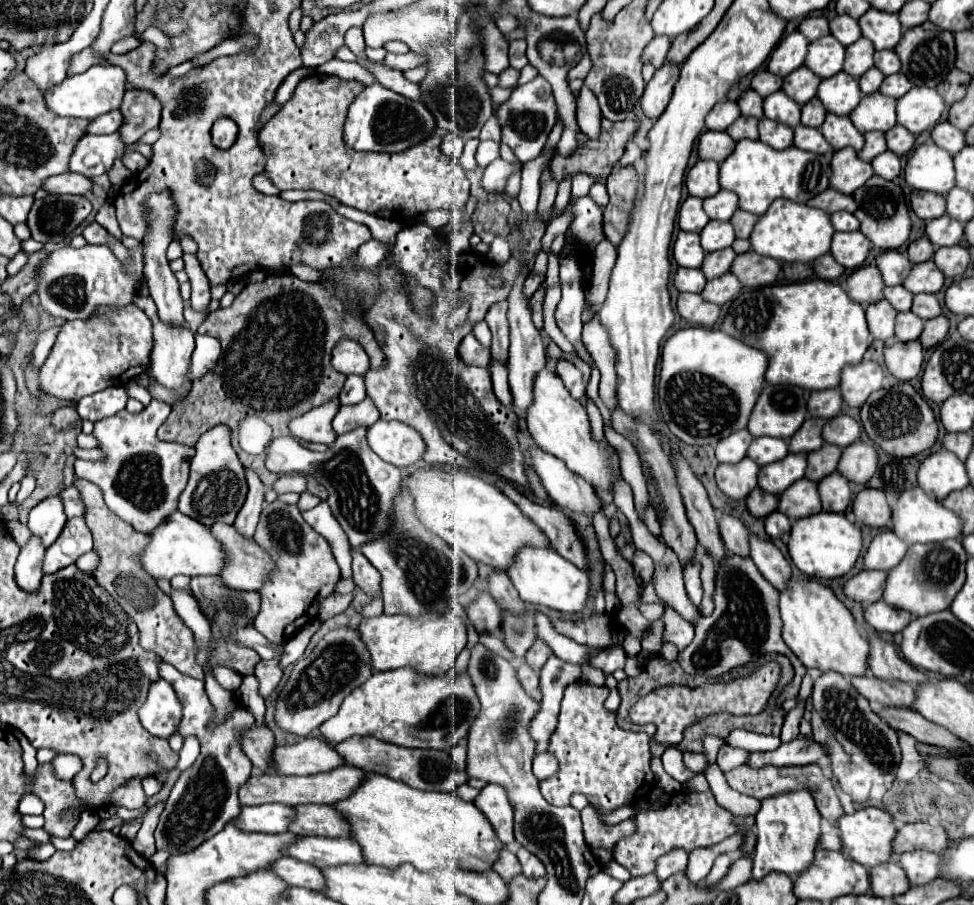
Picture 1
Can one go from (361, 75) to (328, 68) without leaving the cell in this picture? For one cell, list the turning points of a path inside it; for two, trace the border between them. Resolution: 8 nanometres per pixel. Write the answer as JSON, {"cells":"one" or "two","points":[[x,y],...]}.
{"cells":"one","points":[[345,70]]}

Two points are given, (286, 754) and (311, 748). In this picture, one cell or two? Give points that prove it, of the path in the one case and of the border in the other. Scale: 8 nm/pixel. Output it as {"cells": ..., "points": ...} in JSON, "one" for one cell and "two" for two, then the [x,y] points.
{"cells":"one","points":[[299,752]]}

